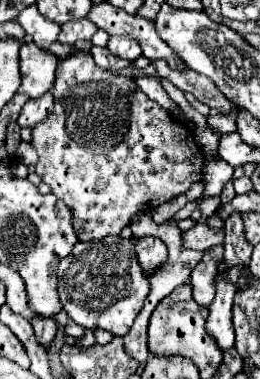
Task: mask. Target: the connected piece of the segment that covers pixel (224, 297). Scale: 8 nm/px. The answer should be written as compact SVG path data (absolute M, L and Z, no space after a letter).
M218 273L216 279L216 297L212 305L208 307L208 321L206 329L216 339L220 349L234 347L234 327L232 327L232 299L236 295L236 285L226 281L222 277L224 273Z

